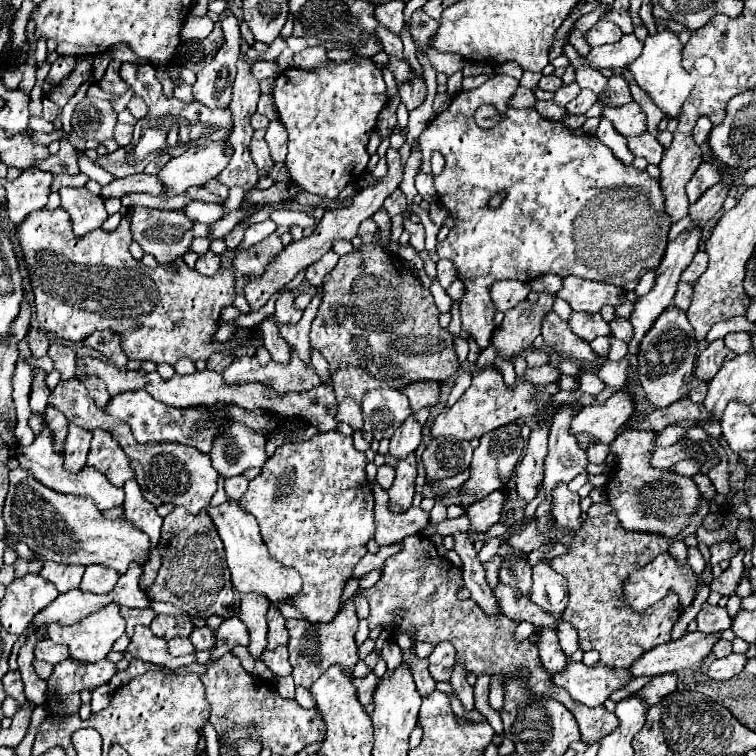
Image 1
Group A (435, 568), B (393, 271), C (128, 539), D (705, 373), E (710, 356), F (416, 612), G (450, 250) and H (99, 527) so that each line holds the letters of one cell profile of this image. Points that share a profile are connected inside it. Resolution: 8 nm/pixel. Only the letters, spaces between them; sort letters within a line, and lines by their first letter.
A F
B
C H
D E
G

